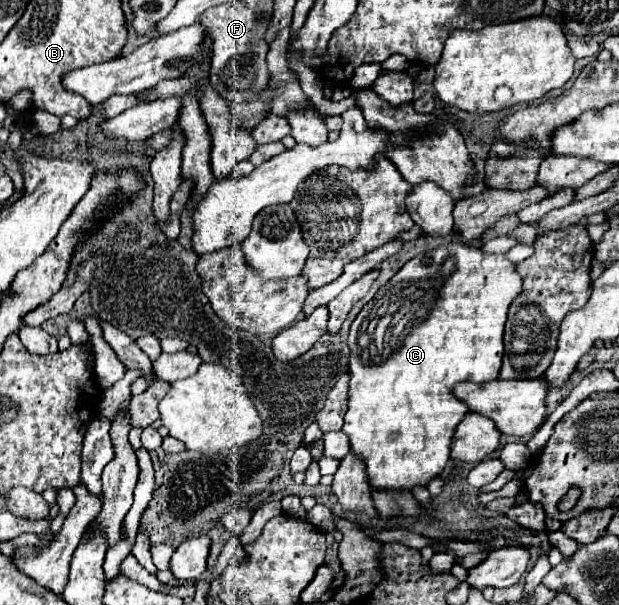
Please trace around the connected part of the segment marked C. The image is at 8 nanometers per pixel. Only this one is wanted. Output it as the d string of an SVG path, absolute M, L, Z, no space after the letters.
M447 242L437 246L435 250L423 252L415 258L411 258L379 292L371 302L363 306L363 310L357 314L351 330L349 330L349 348L351 348L351 364L349 364L349 398L347 398L347 414L343 432L349 436L351 448L355 454L361 454L367 464L369 484L373 488L381 490L405 490L411 492L413 486L425 486L431 478L439 476L439 472L445 468L449 460L449 442L453 438L453 430L457 422L469 412L465 404L461 404L457 398L453 398L451 388L455 382L471 380L471 382L489 382L499 376L501 358L503 358L503 330L507 322L507 312L513 302L513 298L521 296L523 292L523 278L517 272L517 264L511 262L505 254L485 254L481 248L463 244L463 242Z

